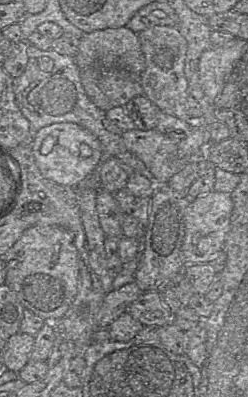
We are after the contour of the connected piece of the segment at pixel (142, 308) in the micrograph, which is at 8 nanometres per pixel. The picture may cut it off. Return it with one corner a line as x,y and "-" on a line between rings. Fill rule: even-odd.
157,291
143,292
126,312
144,326
163,326
172,321
172,313
164,305

